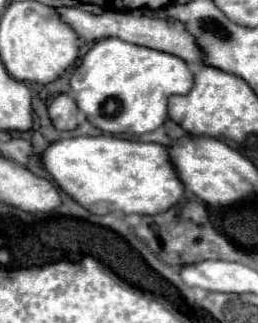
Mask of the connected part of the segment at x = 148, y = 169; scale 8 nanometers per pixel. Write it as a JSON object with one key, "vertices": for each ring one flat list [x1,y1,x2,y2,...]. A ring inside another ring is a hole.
{"vertices":[[111,135,71,137,51,143,43,153,43,165,79,205,95,215,119,213,163,213,185,197,185,187,171,163,169,147,161,143,139,143]]}

